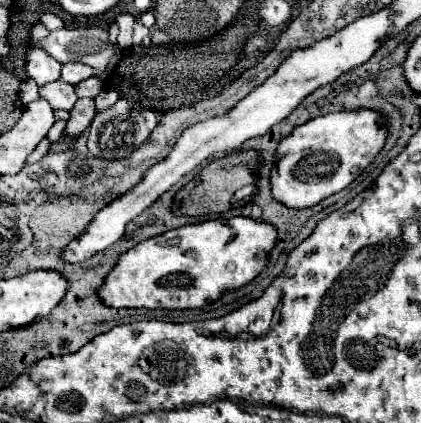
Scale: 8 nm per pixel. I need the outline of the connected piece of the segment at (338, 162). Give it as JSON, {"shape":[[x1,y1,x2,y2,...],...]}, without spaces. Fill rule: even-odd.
{"shape":[[374,110,332,112,296,126,276,148,276,168,270,172,272,198,288,208,304,210,344,190,374,160,386,142,388,120]]}

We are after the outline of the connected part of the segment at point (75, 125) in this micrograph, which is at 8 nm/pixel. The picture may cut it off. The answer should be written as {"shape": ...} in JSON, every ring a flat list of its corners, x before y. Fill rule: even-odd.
{"shape":[[84,98,84,100,78,100,76,106,70,110,70,120,66,124,66,134,70,136,80,136,92,122,96,114,96,108,94,108,94,98]]}

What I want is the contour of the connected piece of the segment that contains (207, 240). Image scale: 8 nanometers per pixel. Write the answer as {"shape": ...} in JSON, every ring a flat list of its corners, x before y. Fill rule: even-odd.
{"shape":[[236,216,224,220,206,220,200,224,188,224,160,236,148,238,138,246,130,248,120,256,112,272,106,274,102,286,98,288,100,302,110,308,166,308,166,310,184,310,184,308,200,308,206,302,218,300,222,292,236,290,252,282,260,270,264,268,270,250,276,244,276,232,272,226,264,222,256,222,252,218],[186,250,192,250,194,256,186,256]]}

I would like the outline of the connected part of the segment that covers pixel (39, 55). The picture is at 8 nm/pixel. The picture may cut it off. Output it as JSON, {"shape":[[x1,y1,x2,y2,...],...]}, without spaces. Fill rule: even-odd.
{"shape":[[30,50,26,58,26,74,36,80,38,86,50,84,60,78,60,64,54,58,48,58,42,50]]}

